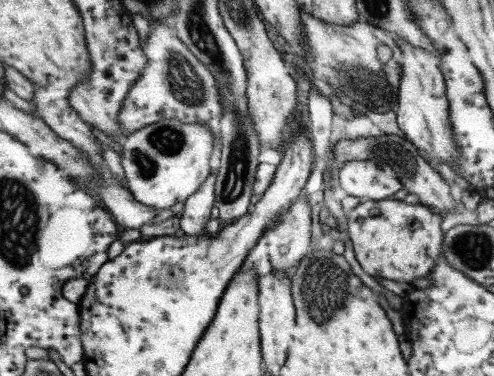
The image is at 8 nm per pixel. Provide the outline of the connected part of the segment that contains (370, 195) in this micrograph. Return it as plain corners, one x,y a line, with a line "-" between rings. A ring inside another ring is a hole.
350,160
338,171
339,186
349,196
379,201
395,197
403,188
397,177
372,160

